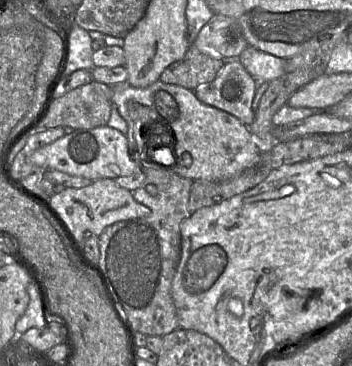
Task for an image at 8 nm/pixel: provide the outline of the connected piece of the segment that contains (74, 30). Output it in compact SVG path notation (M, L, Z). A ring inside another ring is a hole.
M76 23L69 27L69 53L64 76L80 69L91 71L95 67L92 61L94 52L91 46L92 41L89 32Z

